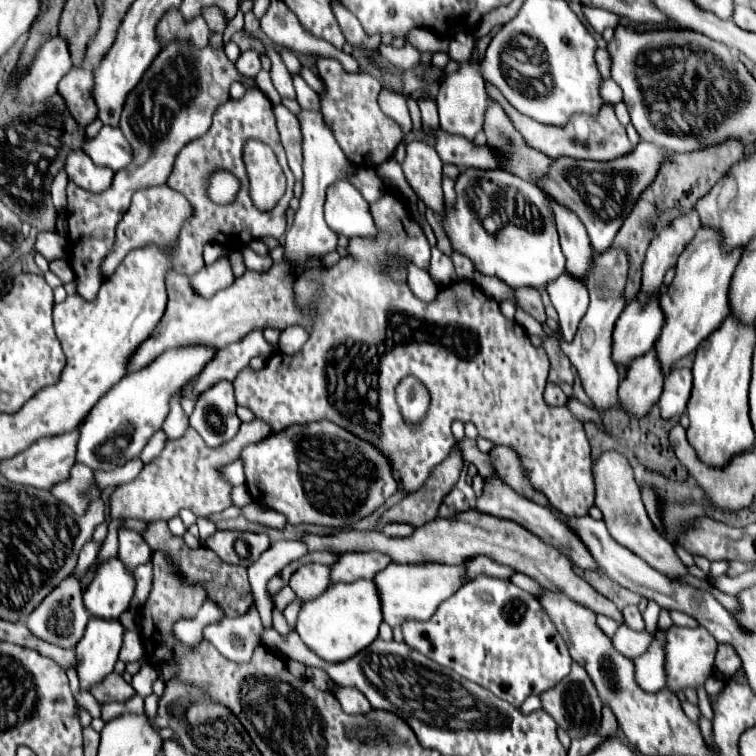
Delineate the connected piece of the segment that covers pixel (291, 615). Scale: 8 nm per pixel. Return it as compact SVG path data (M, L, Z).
M293 600L293 602L291 602L291 604L287 604L287 608L283 610L283 616L287 618L289 628L295 628L295 622L297 622L297 612L301 610L301 604L303 604L303 600Z

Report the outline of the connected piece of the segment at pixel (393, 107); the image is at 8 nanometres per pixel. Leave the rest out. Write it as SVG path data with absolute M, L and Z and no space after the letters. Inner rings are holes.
M383 88L379 92L379 106L389 118L399 122L399 126L403 128L405 134L411 132L411 114L409 114L409 108L407 108L407 98L403 94L389 92L389 90Z

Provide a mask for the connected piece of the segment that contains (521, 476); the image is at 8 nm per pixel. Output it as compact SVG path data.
M495 446L489 452L493 470L497 472L497 476L501 476L501 480L511 486L517 494L545 506L551 508L549 502L545 502L545 496L541 496L537 492L537 488L533 488L533 484L529 484L529 480L525 480L525 472L521 472L521 460L517 460L517 452L513 452L513 448L505 448L505 446Z

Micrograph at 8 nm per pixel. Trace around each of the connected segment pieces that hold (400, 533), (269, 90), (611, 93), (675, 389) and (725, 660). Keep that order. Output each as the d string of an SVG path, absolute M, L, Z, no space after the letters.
M387 524L383 528L383 534L391 536L391 538L405 538L405 536L413 534L413 526L407 526L407 524Z
M260 71L255 77L258 88L269 98L273 104L280 104L282 98L275 89L269 71Z
M603 80L603 86L601 86L601 96L609 102L609 104L617 104L623 100L621 96L621 88L615 80Z
M675 368L665 376L663 394L659 400L661 416L673 418L685 412L687 400L691 394L691 370L689 368Z
M719 644L714 662L714 669L726 678L732 676L740 667L742 662L735 649L729 644Z

